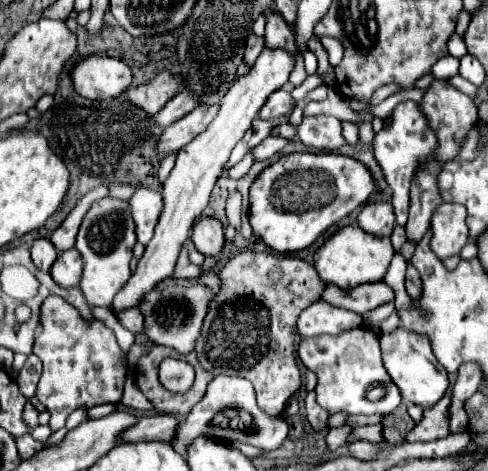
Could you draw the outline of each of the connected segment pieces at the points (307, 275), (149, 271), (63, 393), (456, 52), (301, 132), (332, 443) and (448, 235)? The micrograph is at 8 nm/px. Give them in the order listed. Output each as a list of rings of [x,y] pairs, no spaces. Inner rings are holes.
[[[250,250],[228,260],[228,264],[218,272],[218,280],[220,290],[212,296],[212,304],[208,304],[208,314],[204,318],[200,338],[196,340],[196,348],[182,356],[174,348],[152,344],[136,364],[136,386],[158,412],[186,416],[194,404],[204,398],[206,386],[212,378],[220,374],[240,376],[254,384],[258,408],[262,408],[262,412],[268,412],[268,416],[282,416],[286,402],[302,386],[294,348],[294,336],[298,334],[296,320],[304,308],[320,300],[324,286],[328,284],[320,280],[316,268],[306,260]],[[168,354],[184,358],[196,370],[196,382],[184,394],[170,394],[156,378],[158,364]]]
[[[264,48],[264,52],[256,60],[256,64],[250,68],[250,72],[246,76],[238,78],[234,82],[234,86],[228,90],[228,94],[222,98],[222,106],[216,114],[216,120],[212,120],[212,124],[208,124],[208,128],[202,134],[198,134],[190,144],[186,144],[180,150],[180,154],[176,156],[176,166],[172,168],[168,180],[164,182],[164,190],[162,190],[164,208],[162,208],[160,220],[156,224],[154,238],[146,244],[144,256],[138,260],[138,266],[136,266],[136,272],[132,274],[132,278],[114,296],[114,302],[110,306],[110,310],[114,314],[128,310],[128,308],[138,308],[142,296],[146,296],[150,292],[150,288],[156,288],[158,282],[172,278],[176,258],[178,258],[182,246],[186,244],[186,240],[190,238],[194,222],[200,218],[200,214],[208,206],[210,192],[212,192],[216,180],[220,178],[222,168],[226,166],[232,148],[244,136],[244,132],[250,128],[252,120],[258,116],[258,112],[264,106],[264,102],[268,100],[268,96],[274,90],[280,90],[288,82],[294,64],[296,62],[294,62],[292,52],[282,50],[282,48],[274,48],[274,50]]]
[[[58,296],[46,298],[42,304],[42,326],[38,328],[34,354],[42,360],[44,372],[38,382],[36,398],[48,408],[48,426],[56,432],[64,428],[72,410],[90,408],[104,402],[120,402],[126,368],[120,360],[120,348],[116,336],[100,320],[84,322],[74,306]]]
[[[454,34],[450,38],[450,42],[447,43],[447,50],[450,56],[454,58],[462,58],[467,53],[466,45],[463,38],[460,38],[458,34]]]
[[[304,116],[296,126],[298,138],[312,148],[336,152],[344,138],[340,136],[340,120],[334,116]]]
[[[338,426],[338,428],[330,428],[328,436],[326,436],[326,446],[328,450],[338,450],[340,446],[344,446],[348,442],[348,434],[350,434],[350,426]]]
[[[440,204],[432,216],[430,228],[434,232],[432,252],[438,258],[444,260],[460,254],[468,242],[466,208],[462,204]]]

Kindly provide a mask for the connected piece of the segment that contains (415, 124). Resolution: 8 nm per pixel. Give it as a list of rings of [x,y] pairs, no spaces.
[[[404,102],[404,104],[398,104],[394,110],[392,110],[392,126],[388,130],[380,130],[374,138],[374,148],[376,148],[376,160],[378,164],[382,166],[384,170],[384,176],[386,176],[386,182],[390,184],[392,192],[394,192],[394,214],[396,214],[396,222],[400,226],[406,224],[408,220],[408,192],[410,192],[410,182],[412,182],[412,176],[418,168],[418,164],[422,162],[424,156],[428,156],[430,152],[436,150],[436,136],[434,132],[430,130],[426,118],[422,116],[422,112],[418,110],[416,102]]]

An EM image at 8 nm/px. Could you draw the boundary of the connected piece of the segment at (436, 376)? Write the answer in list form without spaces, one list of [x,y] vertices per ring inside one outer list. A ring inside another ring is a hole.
[[[396,328],[390,334],[380,336],[380,348],[382,348],[382,362],[392,378],[392,382],[398,386],[400,396],[404,402],[412,402],[418,406],[430,406],[436,404],[446,388],[448,388],[448,374],[442,368],[442,364],[434,358],[432,346],[424,336],[414,336],[414,332],[408,332],[404,328]]]

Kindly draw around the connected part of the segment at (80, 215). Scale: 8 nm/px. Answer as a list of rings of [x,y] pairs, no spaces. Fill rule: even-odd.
[[[100,186],[100,188],[94,188],[92,192],[88,192],[84,198],[80,198],[74,206],[74,210],[66,216],[66,220],[54,230],[54,234],[50,236],[52,244],[56,246],[56,250],[70,250],[74,248],[74,242],[76,242],[76,232],[88,212],[88,208],[92,206],[92,202],[104,198],[108,194],[108,188],[106,186]]]

